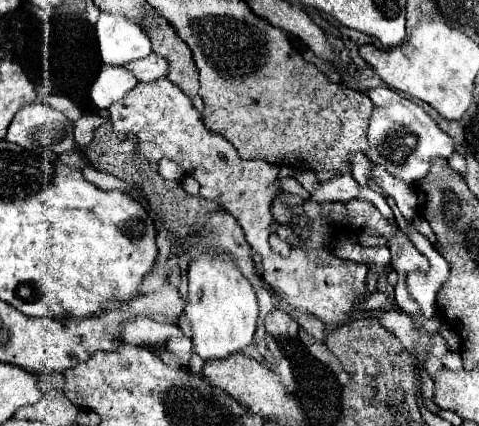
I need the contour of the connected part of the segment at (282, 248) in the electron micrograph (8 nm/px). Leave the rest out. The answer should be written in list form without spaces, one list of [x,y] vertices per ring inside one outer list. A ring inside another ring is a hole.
[[[276,233],[270,235],[270,247],[272,247],[278,255],[282,255],[282,257],[286,257],[286,255],[290,253],[290,249],[292,249],[292,247],[290,247],[286,241],[282,241]]]

